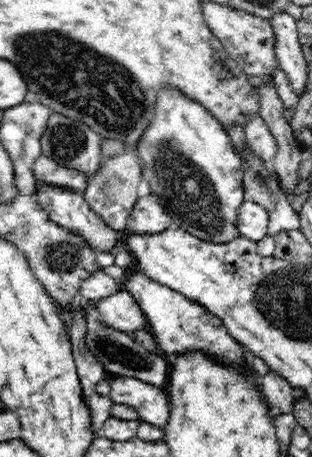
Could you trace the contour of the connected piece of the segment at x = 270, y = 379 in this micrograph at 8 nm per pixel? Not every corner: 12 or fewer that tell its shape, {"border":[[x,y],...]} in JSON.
{"border":[[270,372],[259,379],[264,400],[278,413],[292,412],[293,386]]}

